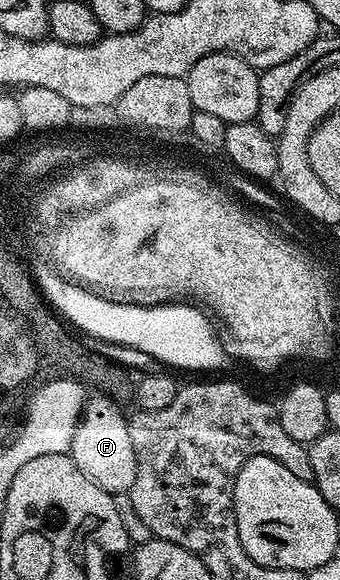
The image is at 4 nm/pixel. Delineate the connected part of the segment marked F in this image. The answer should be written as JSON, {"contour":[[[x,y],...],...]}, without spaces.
{"contour":[[[107,398],[101,400],[89,399],[85,403],[83,413],[80,417],[80,425],[74,430],[74,442],[70,453],[72,460],[102,490],[110,493],[129,492],[134,486],[134,474],[136,473],[136,459],[134,458],[134,446],[130,442],[130,430],[128,429],[129,417],[123,416],[121,409],[115,403]]]}

